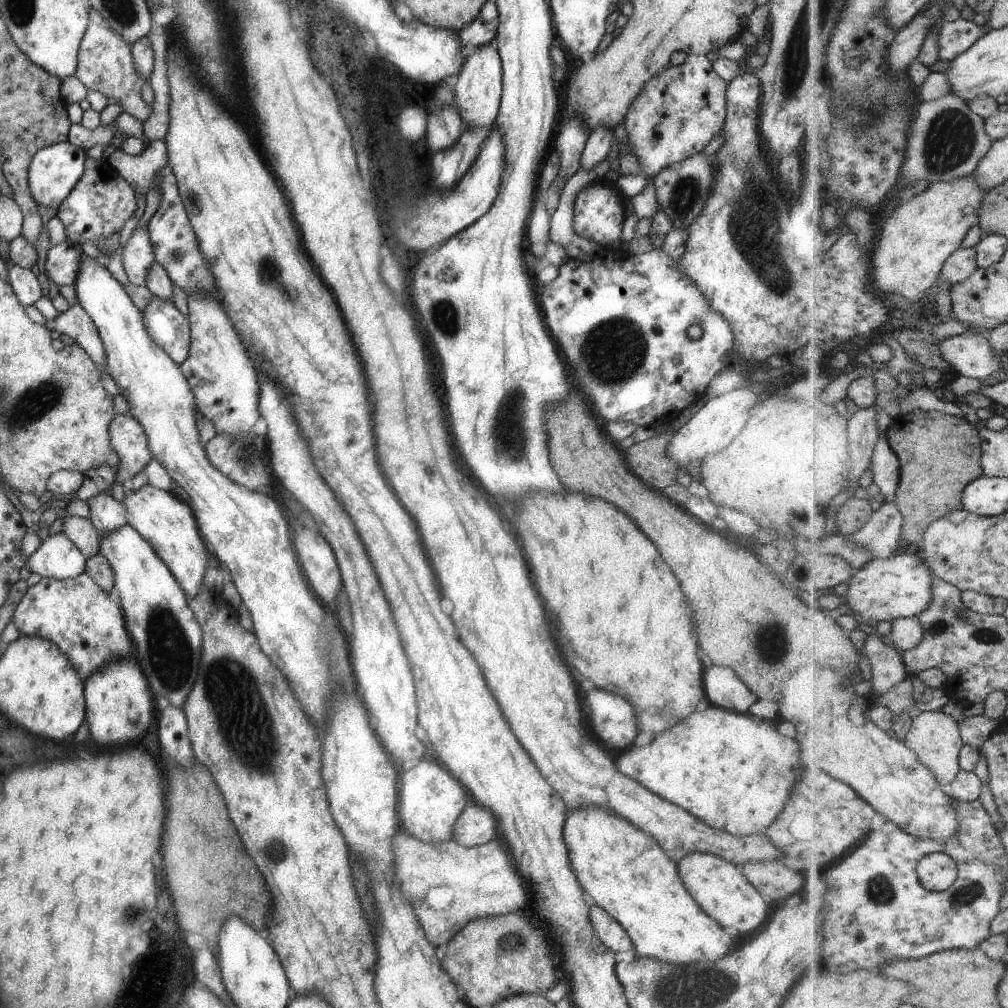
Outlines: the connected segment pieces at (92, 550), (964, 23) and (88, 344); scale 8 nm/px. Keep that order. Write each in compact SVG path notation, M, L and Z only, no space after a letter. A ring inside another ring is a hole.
M65 514L62 531L86 558L98 552L100 536L91 524L90 519L70 517Z
M963 19L943 22L940 29L940 58L949 62L965 54L982 36L992 30L989 24L979 27L972 21Z
M76 302L53 319L44 319L44 326L49 331L67 334L67 337L78 344L96 365L106 369L104 346L91 319L79 303Z

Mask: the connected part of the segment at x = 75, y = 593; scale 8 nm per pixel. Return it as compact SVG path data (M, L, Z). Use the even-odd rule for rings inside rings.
M85 572L78 574L75 578L65 580L41 577L39 582L31 585L25 594L22 594L13 611L12 621L21 635L41 637L55 643L55 646L58 646L59 650L68 658L72 669L75 669L75 672L83 680L101 665L106 665L113 659L120 659L123 656L132 659L135 657L122 608L114 598L114 594L108 594L101 590Z

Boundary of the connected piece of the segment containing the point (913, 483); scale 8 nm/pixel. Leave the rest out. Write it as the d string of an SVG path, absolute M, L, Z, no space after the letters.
M915 409L891 419L885 437L900 460L900 485L895 501L904 516L902 538L921 548L930 524L946 514L963 510L963 491L984 475L982 434L958 412Z

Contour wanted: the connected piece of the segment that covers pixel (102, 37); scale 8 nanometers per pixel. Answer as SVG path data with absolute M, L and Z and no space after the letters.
M90 7L88 23L76 54L74 75L87 90L95 90L107 99L115 99L123 108L123 112L131 114L142 123L151 116L152 108L141 99L141 86L146 80L136 73L132 62L130 46L97 11Z

